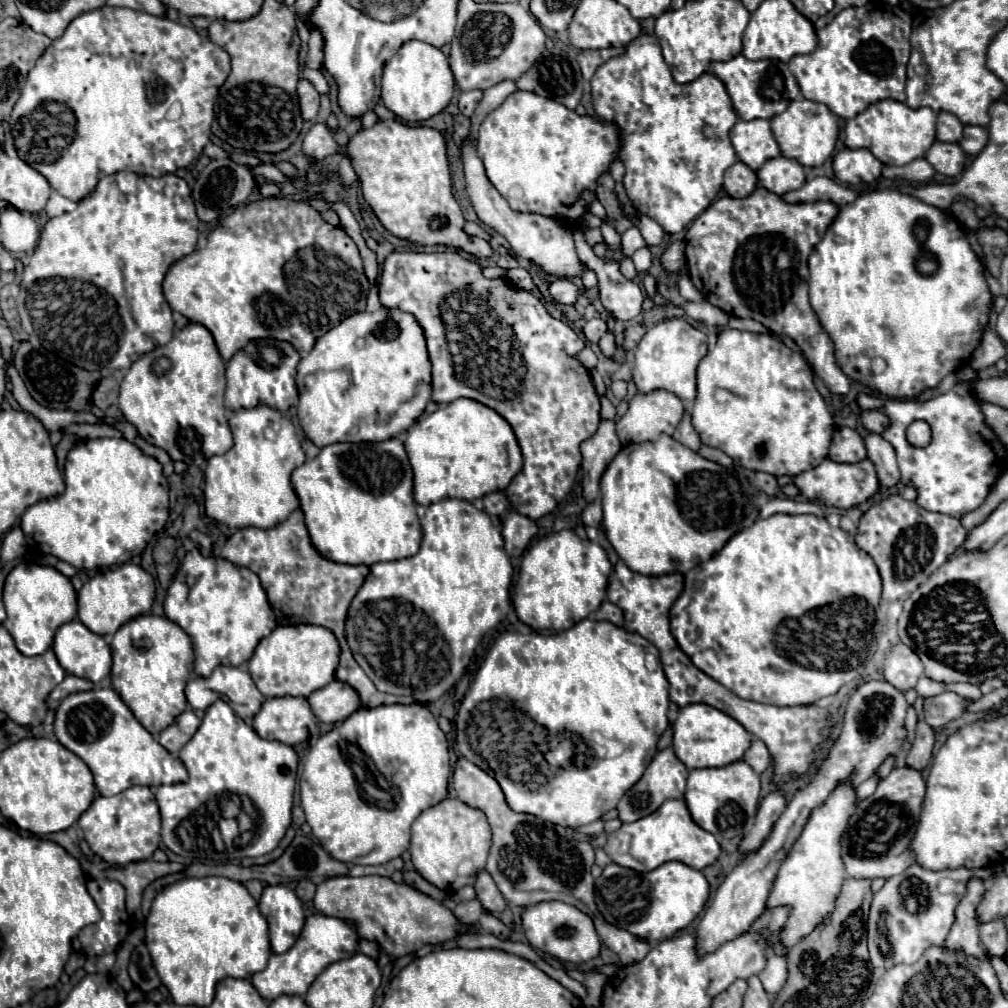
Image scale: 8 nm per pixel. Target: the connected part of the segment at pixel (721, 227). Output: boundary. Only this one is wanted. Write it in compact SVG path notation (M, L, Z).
M759 187L745 199L721 197L685 233L685 259L693 285L727 315L755 319L773 333L791 337L813 363L831 393L845 395L849 377L835 363L833 341L819 325L807 297L807 259L837 215L831 201L787 203Z

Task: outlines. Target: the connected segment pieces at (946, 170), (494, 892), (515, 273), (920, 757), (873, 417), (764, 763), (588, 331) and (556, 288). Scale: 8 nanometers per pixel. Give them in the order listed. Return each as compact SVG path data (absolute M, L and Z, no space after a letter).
M935 141L931 145L931 149L927 151L925 159L933 165L935 171L943 173L943 175L957 175L963 171L967 155L963 153L963 149L957 143L943 143L943 141Z
M481 871L477 875L477 883L475 883L475 891L477 891L477 899L481 901L481 905L491 911L491 913L501 913L507 907L505 897L501 895L501 891L497 889L495 881L491 879L491 875L487 871Z
M511 269L507 271L507 281L515 287L515 289L521 289L521 291L533 291L535 285L531 281L531 275L527 269Z
M917 697L915 701L915 709L917 709L917 715L919 715L919 723L917 723L917 735L915 735L915 741L911 745L911 751L905 759L907 767L911 769L917 769L917 771L923 771L925 767L929 767L929 761L931 761L931 751L933 751L933 743L935 743L935 733L933 729L923 721L923 699Z
M863 411L861 423L869 433L883 433L885 427L889 425L889 419L881 411Z
M753 739L751 745L749 745L749 749L743 755L743 761L747 765L751 765L755 773L763 773L771 765L771 755L769 755L769 751L767 751L767 747L765 747L763 741Z
M589 319L583 327L583 333L585 333L587 341L597 343L607 333L607 323L603 319Z
M557 279L549 285L549 295L553 297L555 303L571 305L571 303L575 303L575 299L579 295L579 287L569 279Z

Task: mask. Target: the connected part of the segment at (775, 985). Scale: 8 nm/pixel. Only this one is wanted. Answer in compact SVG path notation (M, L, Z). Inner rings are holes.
M769 955L765 969L759 973L759 979L767 993L779 993L787 981L787 955Z

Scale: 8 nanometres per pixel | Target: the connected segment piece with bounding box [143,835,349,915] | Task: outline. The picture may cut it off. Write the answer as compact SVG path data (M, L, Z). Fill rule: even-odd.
M297 835L291 845L285 849L285 853L273 861L273 863L267 863L267 865L255 865L255 867L241 867L241 865L233 865L233 863L227 863L227 865L203 865L203 863L191 863L187 865L181 873L173 873L173 875L165 875L157 881L153 881L145 893L143 893L143 913L147 915L149 907L151 907L151 901L153 897L167 885L171 885L173 881L179 881L179 879L185 879L185 877L207 877L207 875L221 875L221 877L229 877L233 881L249 881L249 879L257 879L265 885L289 885L289 883L295 883L295 881L301 881L301 879L307 879L311 883L321 883L329 877L337 877L337 875L347 875L349 873L349 865L329 857L329 853L321 847L321 843L315 839L315 837L307 837L307 835Z

